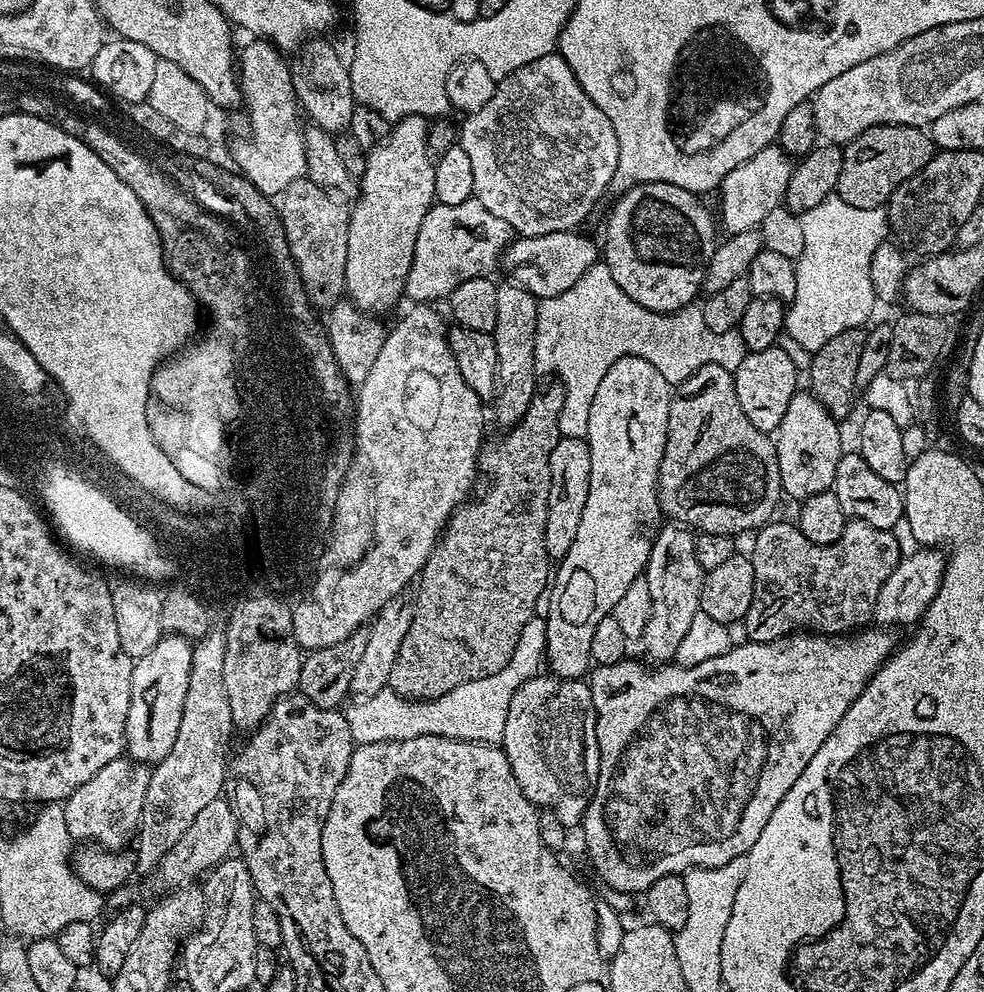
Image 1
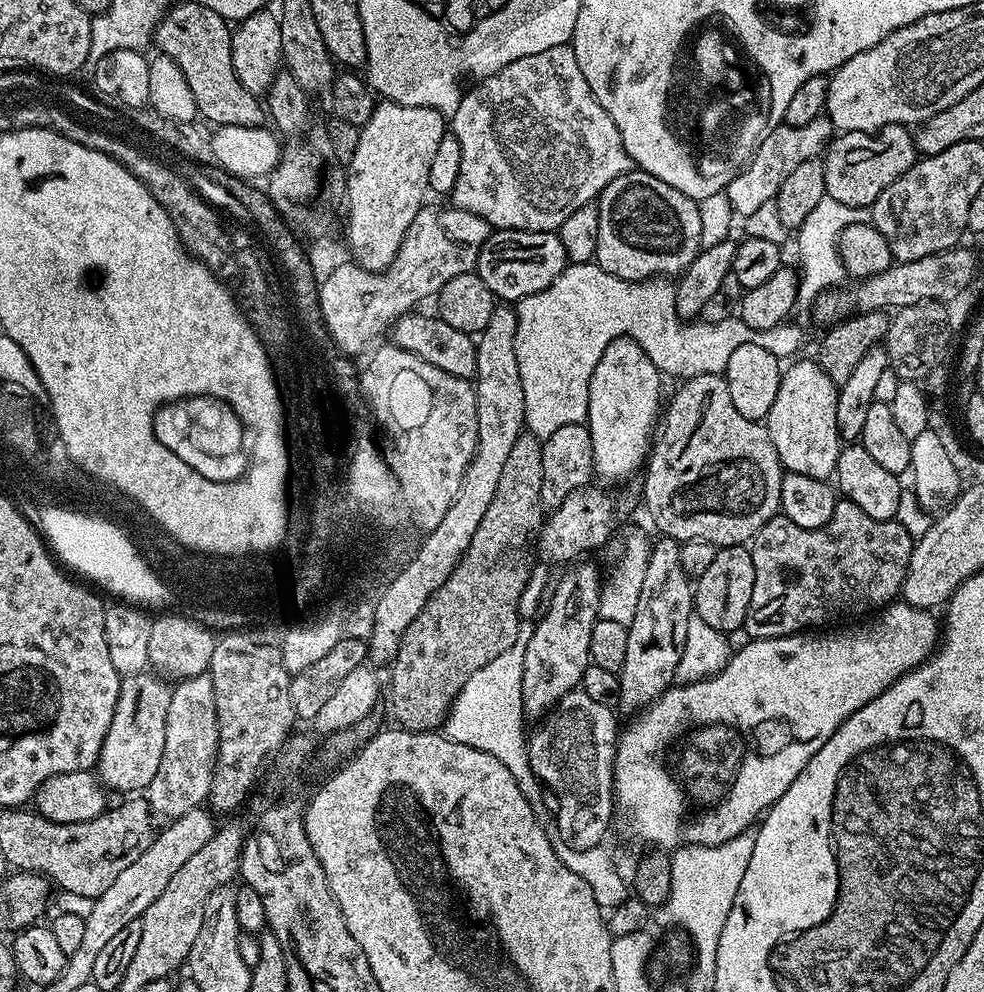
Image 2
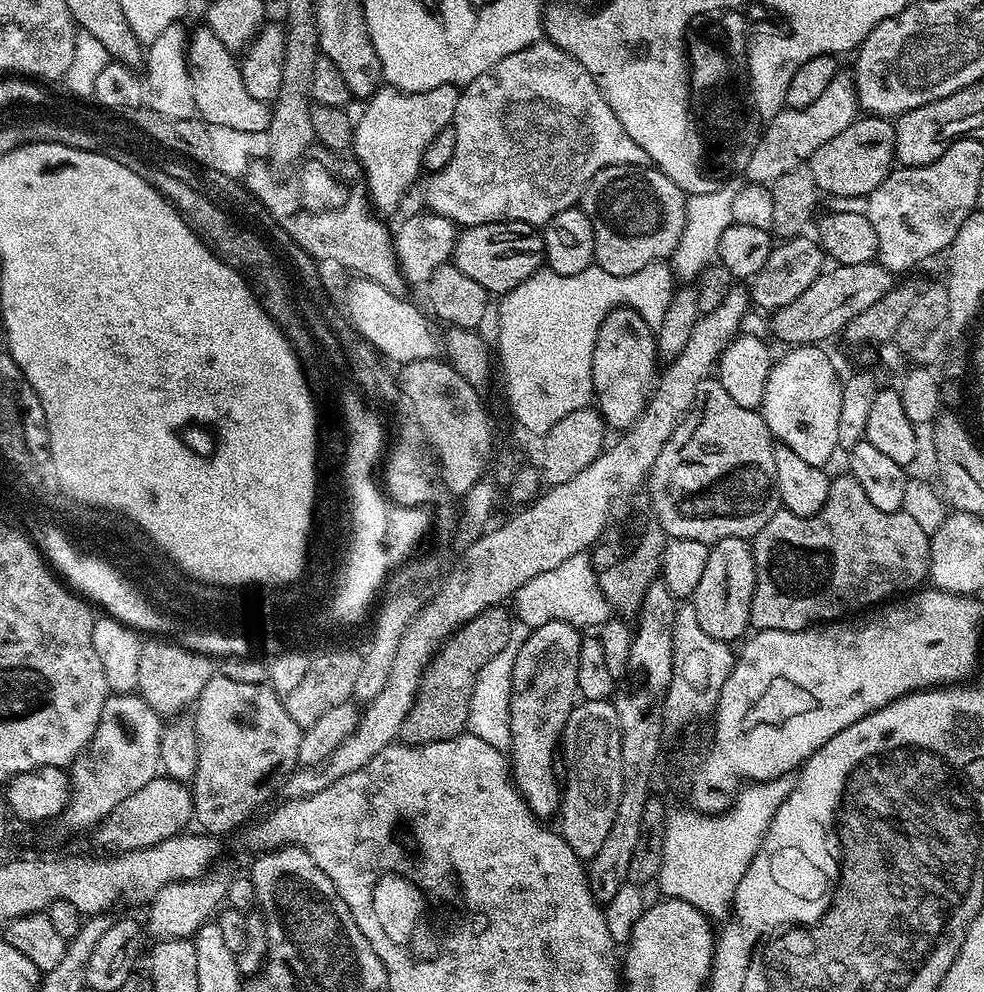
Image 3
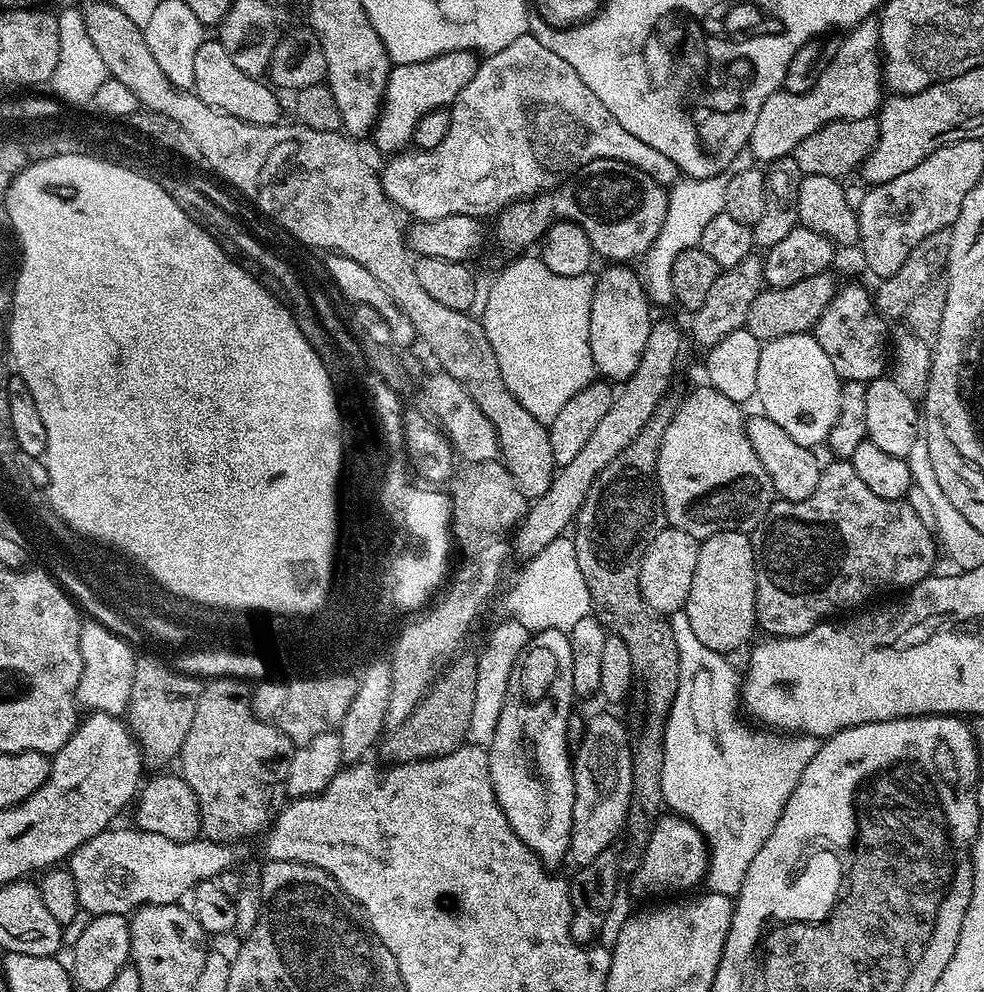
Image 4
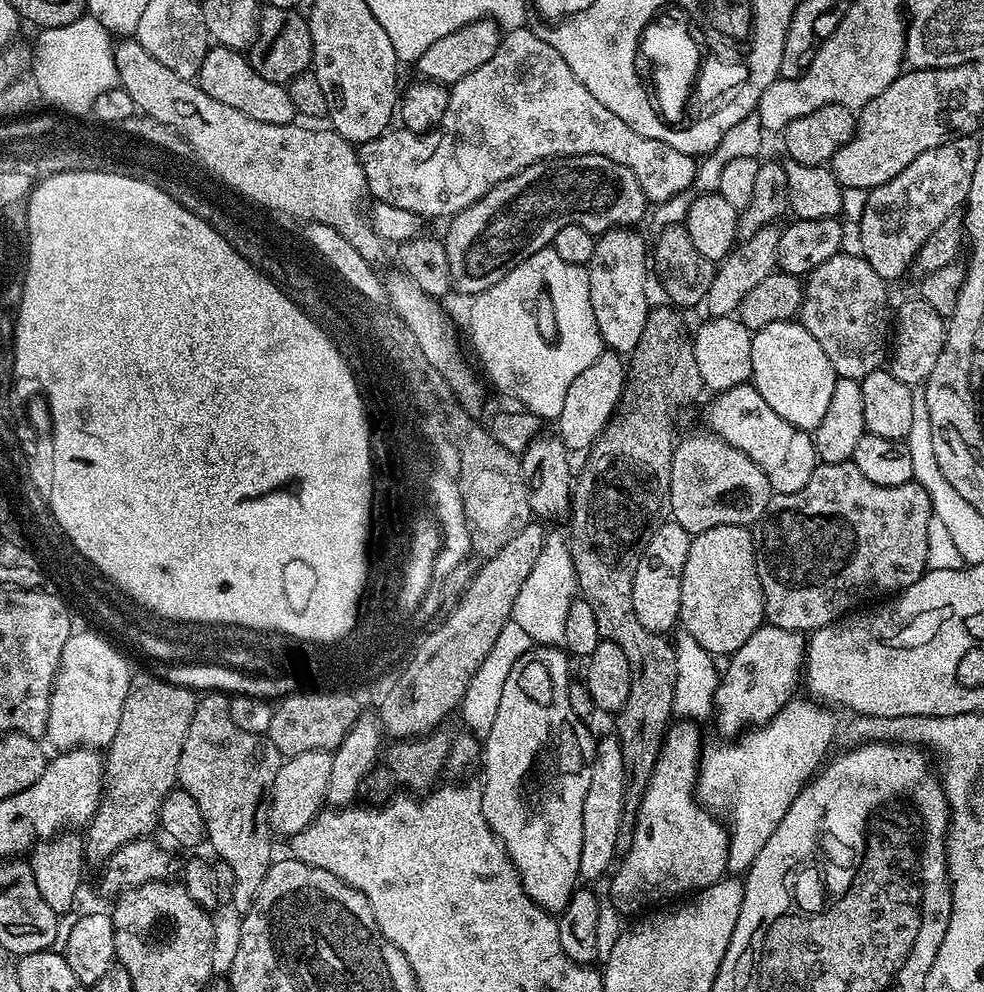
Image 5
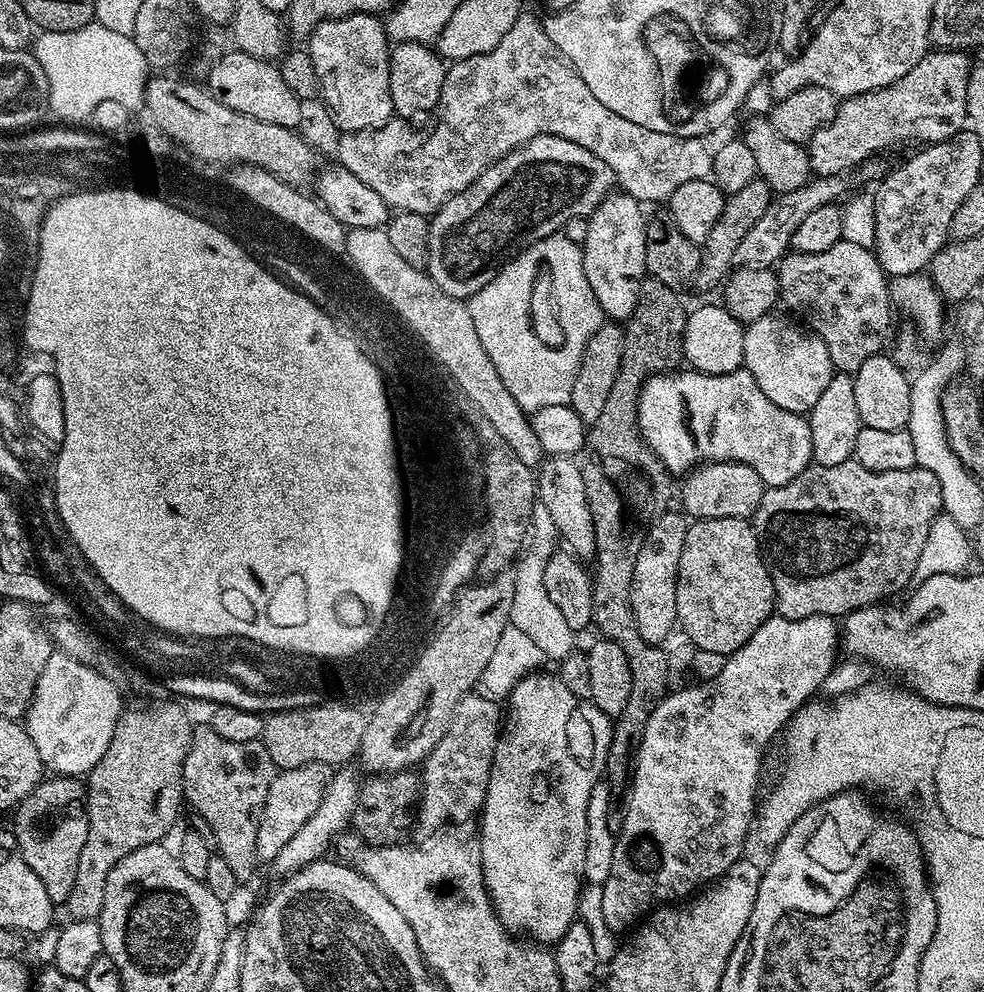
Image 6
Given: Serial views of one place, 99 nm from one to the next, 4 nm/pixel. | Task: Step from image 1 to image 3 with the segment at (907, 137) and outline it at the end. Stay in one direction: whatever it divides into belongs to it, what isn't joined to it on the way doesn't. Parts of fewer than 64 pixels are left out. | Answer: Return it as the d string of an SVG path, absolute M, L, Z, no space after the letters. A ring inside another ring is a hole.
M865 115L857 118L842 134L830 138L823 146L818 146L814 154L806 161L814 182L825 197L863 196L865 198L875 190L894 168L896 154L896 130L891 119Z

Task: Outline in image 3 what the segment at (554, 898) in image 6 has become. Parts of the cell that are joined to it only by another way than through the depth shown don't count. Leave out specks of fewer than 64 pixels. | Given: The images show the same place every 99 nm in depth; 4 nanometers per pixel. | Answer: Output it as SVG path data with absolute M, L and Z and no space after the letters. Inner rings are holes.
M561 620L546 622L529 631L526 642L522 646L522 650L518 650L518 658L514 662L510 696L510 714L512 715L510 718L510 734L512 735L510 771L517 790L537 818L555 817L560 811L562 784L559 779L556 781L556 772L552 769L552 759L555 756L557 759L557 748L564 735L566 718L570 718L573 708L578 703L576 687L578 686L578 650L581 639L581 629L575 628L572 624Z

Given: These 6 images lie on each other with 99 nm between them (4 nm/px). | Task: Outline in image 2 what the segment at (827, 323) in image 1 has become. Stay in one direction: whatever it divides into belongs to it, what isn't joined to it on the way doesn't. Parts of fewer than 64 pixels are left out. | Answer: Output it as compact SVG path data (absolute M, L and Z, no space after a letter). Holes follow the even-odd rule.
M827 195L822 198L822 202L818 202L818 206L814 206L814 211L795 233L796 248L800 251L800 264L798 263L800 289L796 295L797 309L802 310L804 307L807 309L827 288L835 288L845 283L844 263L840 260L840 235L842 230L846 230L846 226L863 224L869 216L869 209L846 206L843 202L834 202L834 198Z

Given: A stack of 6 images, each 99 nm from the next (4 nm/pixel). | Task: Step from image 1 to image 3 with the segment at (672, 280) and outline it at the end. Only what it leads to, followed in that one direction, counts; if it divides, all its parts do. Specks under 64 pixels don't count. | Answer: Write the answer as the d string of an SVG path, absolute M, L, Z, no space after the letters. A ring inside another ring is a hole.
M623 164L598 170L598 174L594 174L594 178L590 178L584 187L579 203L590 218L590 226L594 226L595 267L606 270L606 274L625 276L650 266L650 262L667 261L680 245L688 221L687 205L686 193L655 166L639 168L633 164Z

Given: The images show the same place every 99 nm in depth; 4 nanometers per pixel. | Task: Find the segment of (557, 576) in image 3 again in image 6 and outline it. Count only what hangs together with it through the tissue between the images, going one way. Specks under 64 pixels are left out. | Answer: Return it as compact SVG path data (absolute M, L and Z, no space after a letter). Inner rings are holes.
M534 540L523 549L522 557L518 562L520 570L517 569L514 574L516 585L514 586L510 624L511 627L522 630L522 634L528 635L540 647L542 654L549 661L561 662L574 652L578 636L577 633L570 630L569 624L564 621L562 614L558 611L558 606L554 606L554 602L550 602L550 594L546 594L544 585L546 562L553 554L554 545L548 540Z

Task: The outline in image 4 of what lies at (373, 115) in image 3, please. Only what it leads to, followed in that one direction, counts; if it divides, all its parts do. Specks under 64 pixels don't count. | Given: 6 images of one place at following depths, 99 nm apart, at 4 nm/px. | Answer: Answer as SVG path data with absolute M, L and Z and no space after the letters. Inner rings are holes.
M472 50L447 52L445 56L435 56L426 62L395 65L388 75L380 119L374 129L377 150L387 154L405 151L412 144L418 122L422 122L426 114L437 112L440 108L451 109L458 94L462 94L470 78L474 78L479 65L477 53Z

